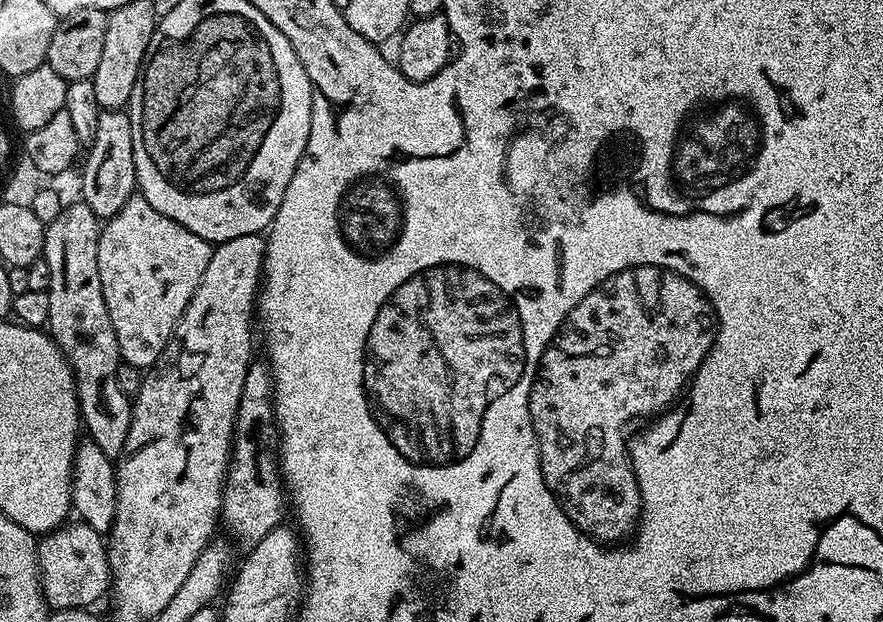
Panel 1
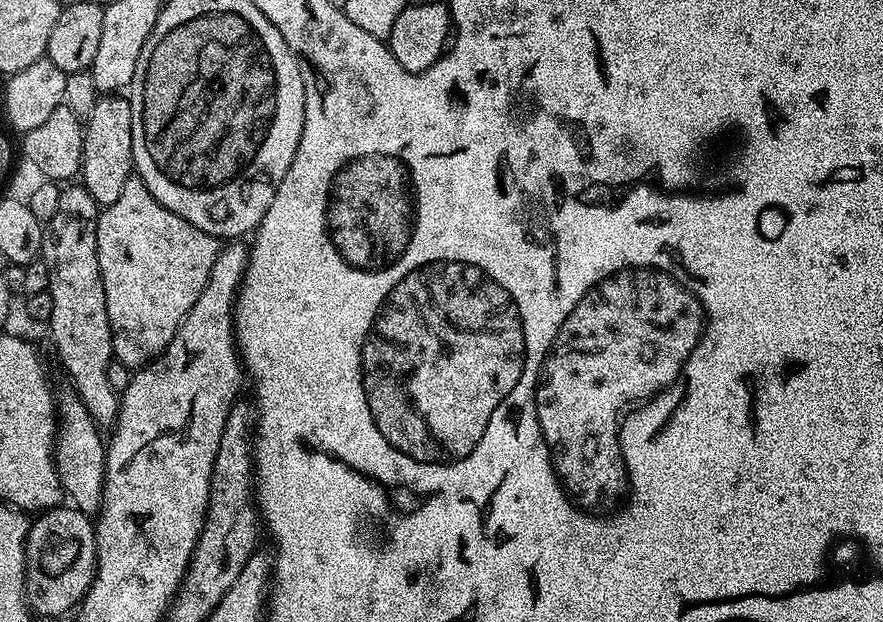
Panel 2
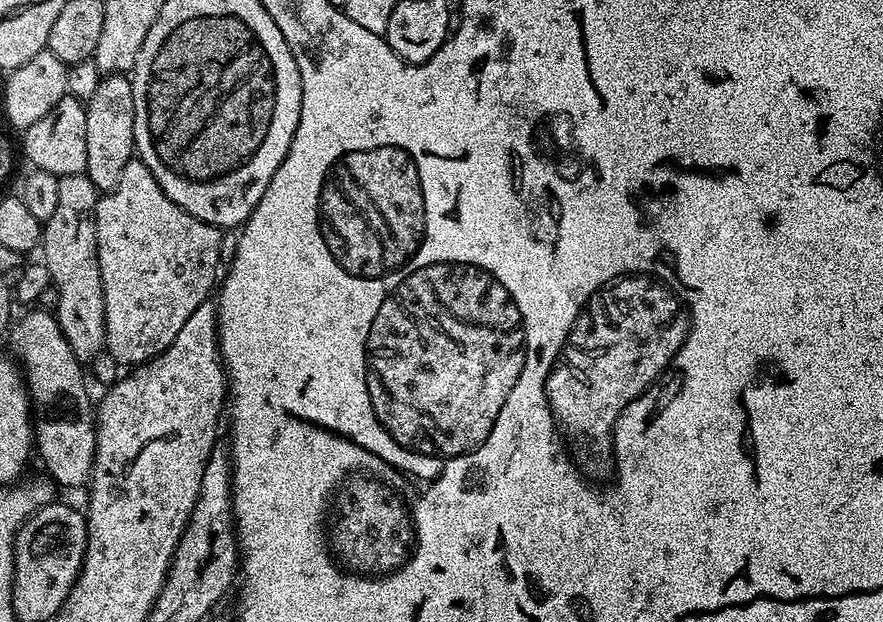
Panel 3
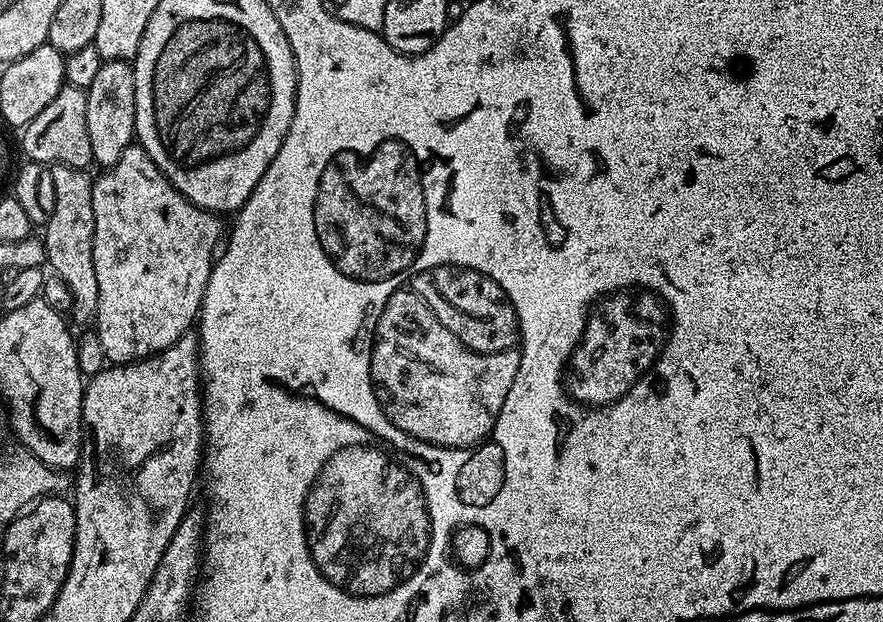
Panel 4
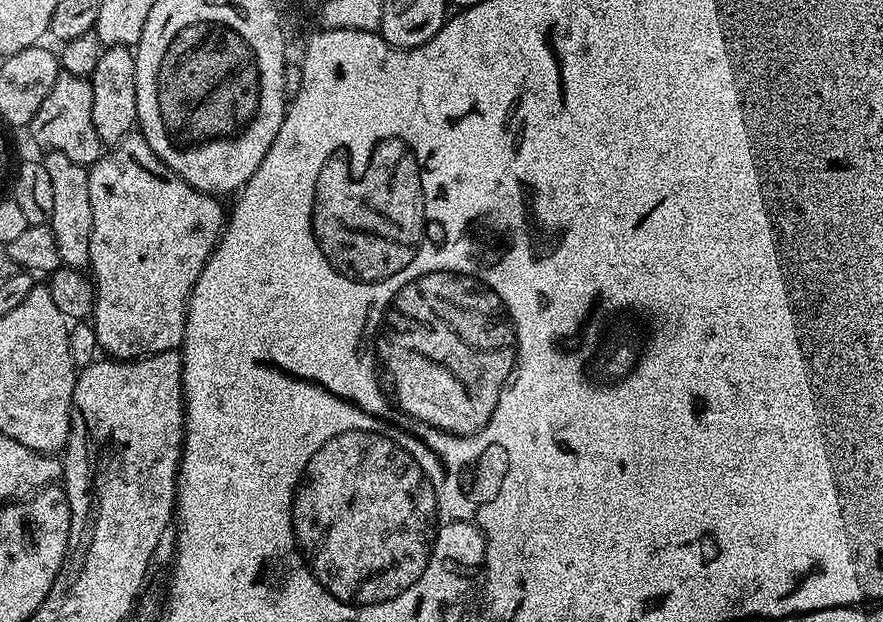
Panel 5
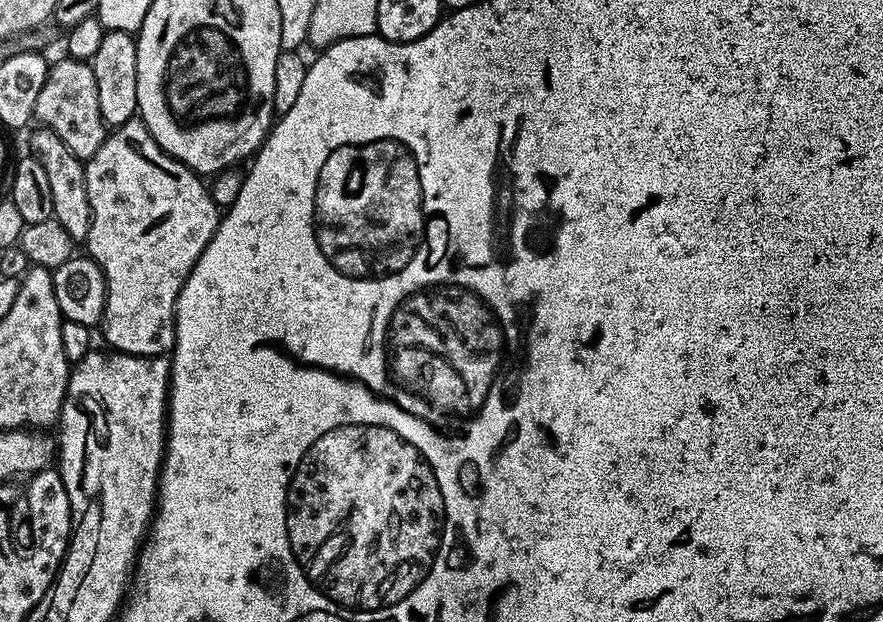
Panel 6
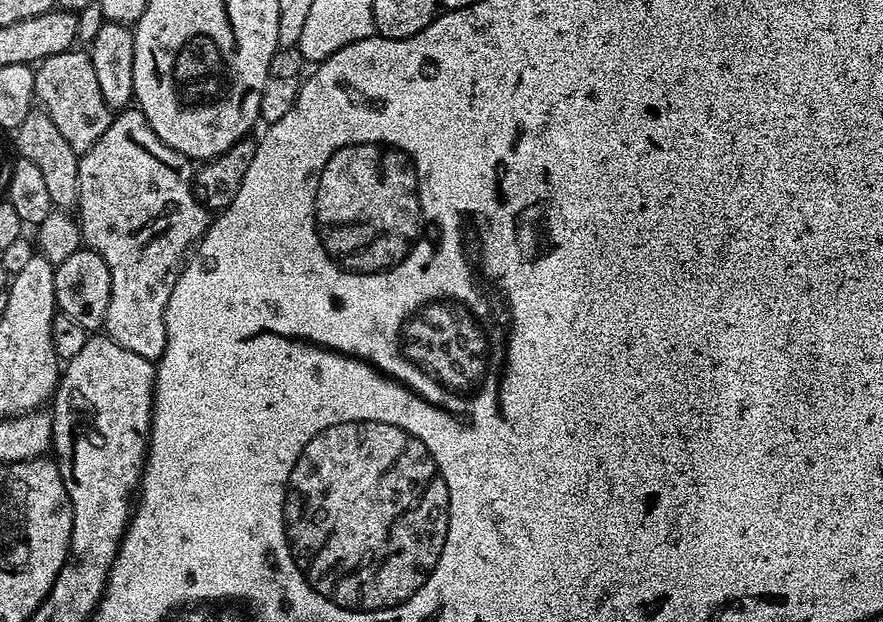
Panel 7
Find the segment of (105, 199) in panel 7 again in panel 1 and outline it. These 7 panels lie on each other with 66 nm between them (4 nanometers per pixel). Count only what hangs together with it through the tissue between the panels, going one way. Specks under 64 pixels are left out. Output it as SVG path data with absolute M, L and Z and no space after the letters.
M133 194L118 210L118 214L103 221L98 238L98 278L102 278L102 298L106 298L106 310L110 314L110 323L114 326L114 338L118 338L120 359L125 365L139 370L147 370L156 363L162 350L170 342L202 274L206 274L206 265L210 263L213 245L207 240L190 234L186 226L158 214L150 202L139 194Z

